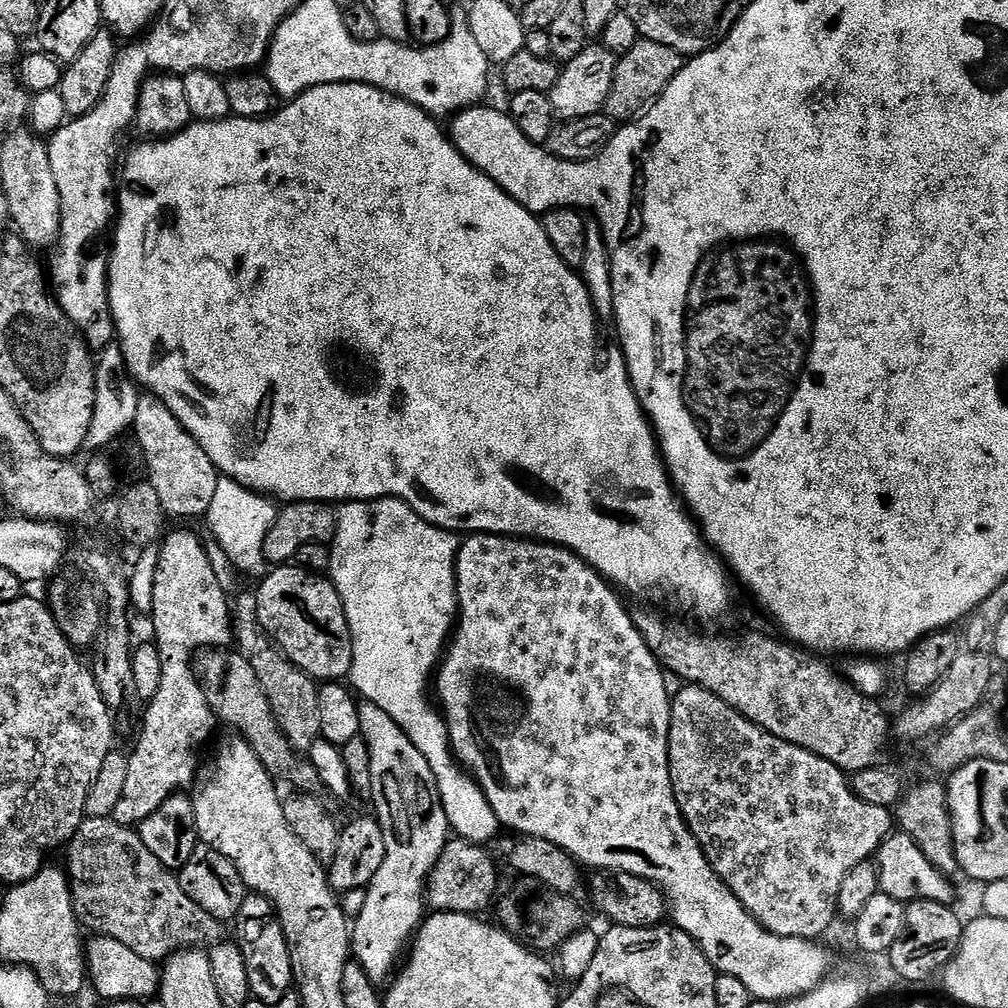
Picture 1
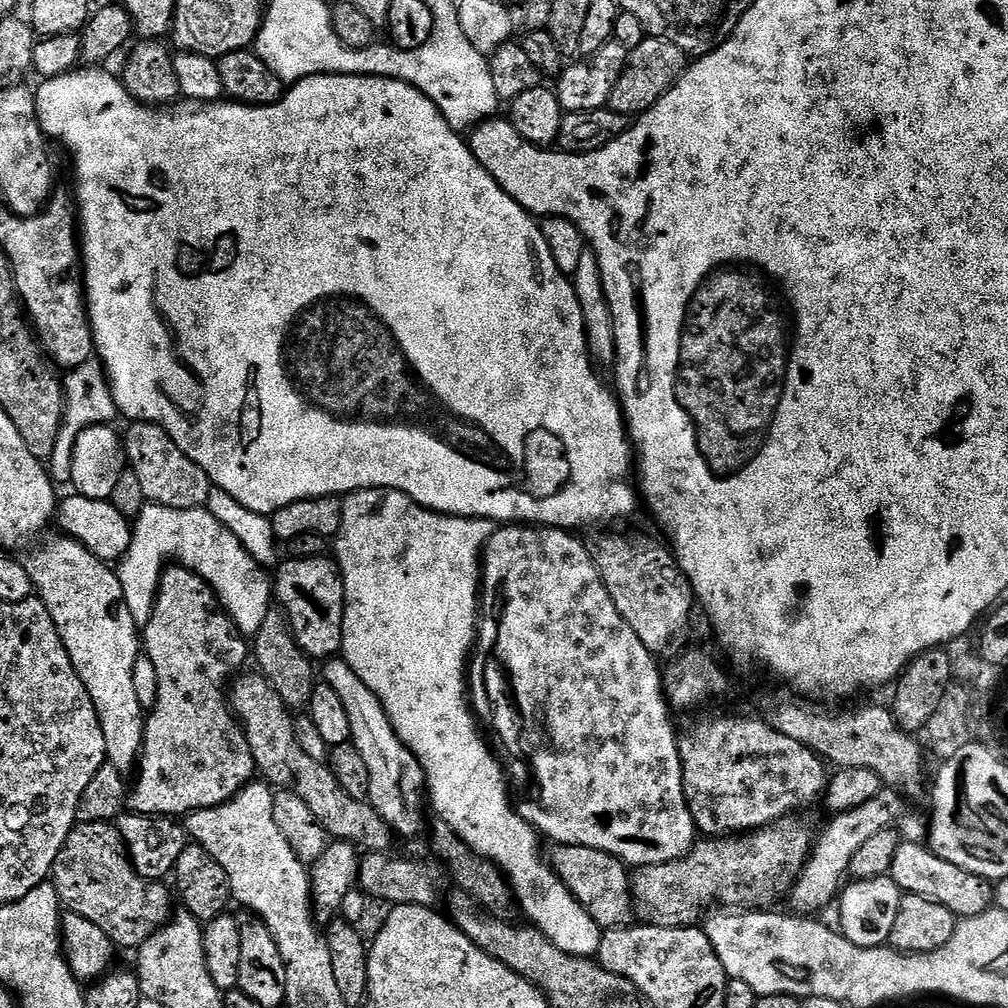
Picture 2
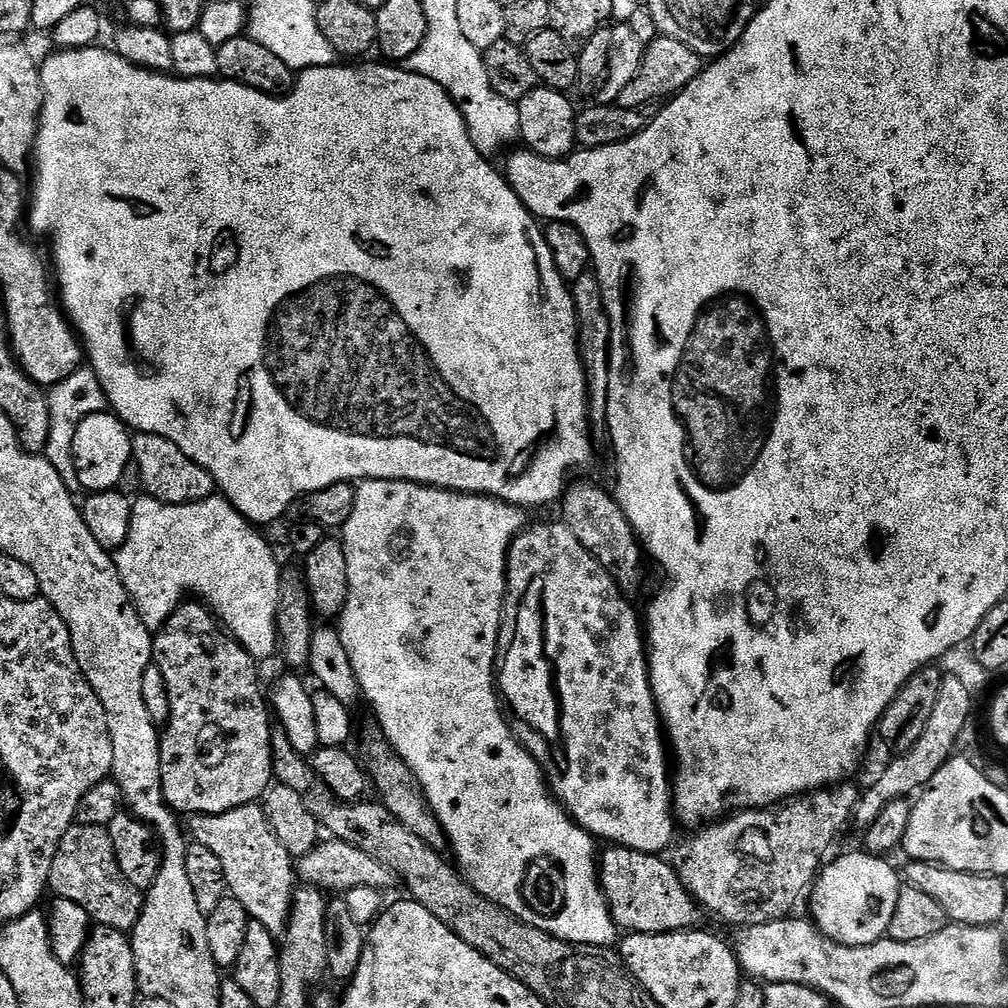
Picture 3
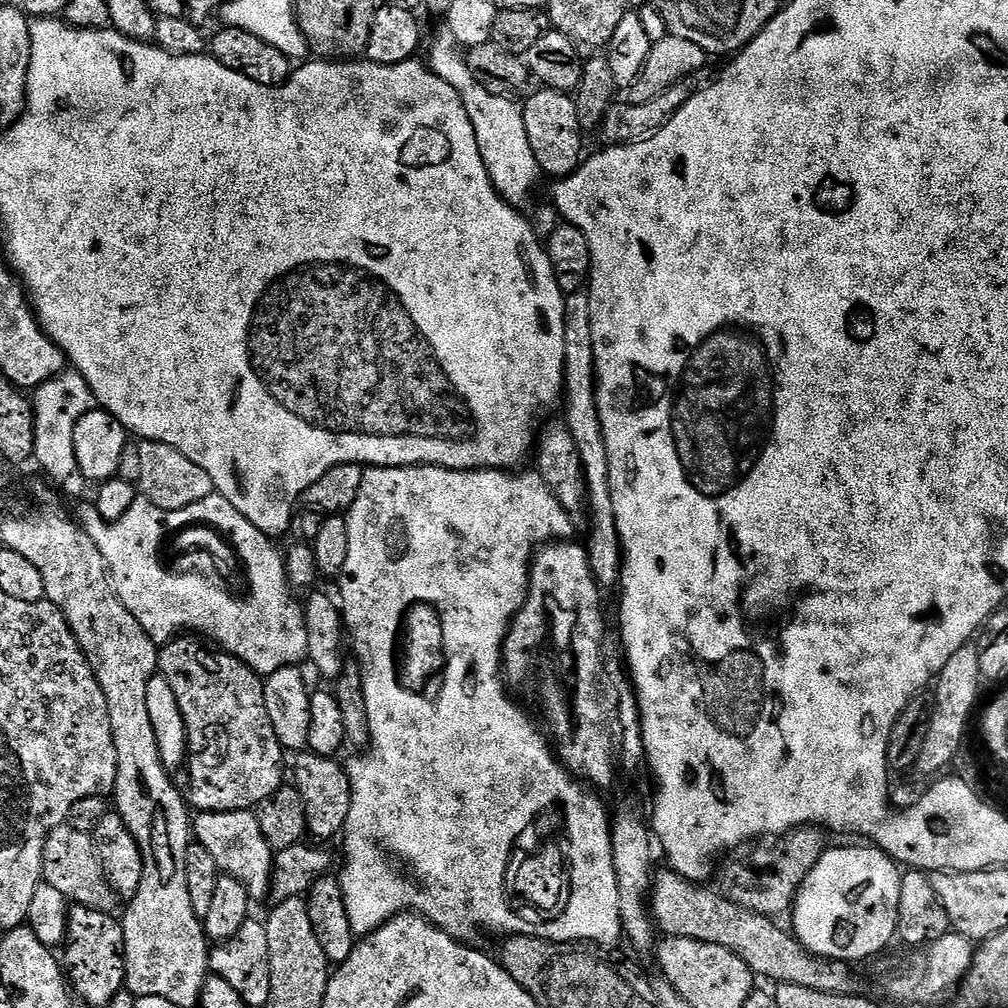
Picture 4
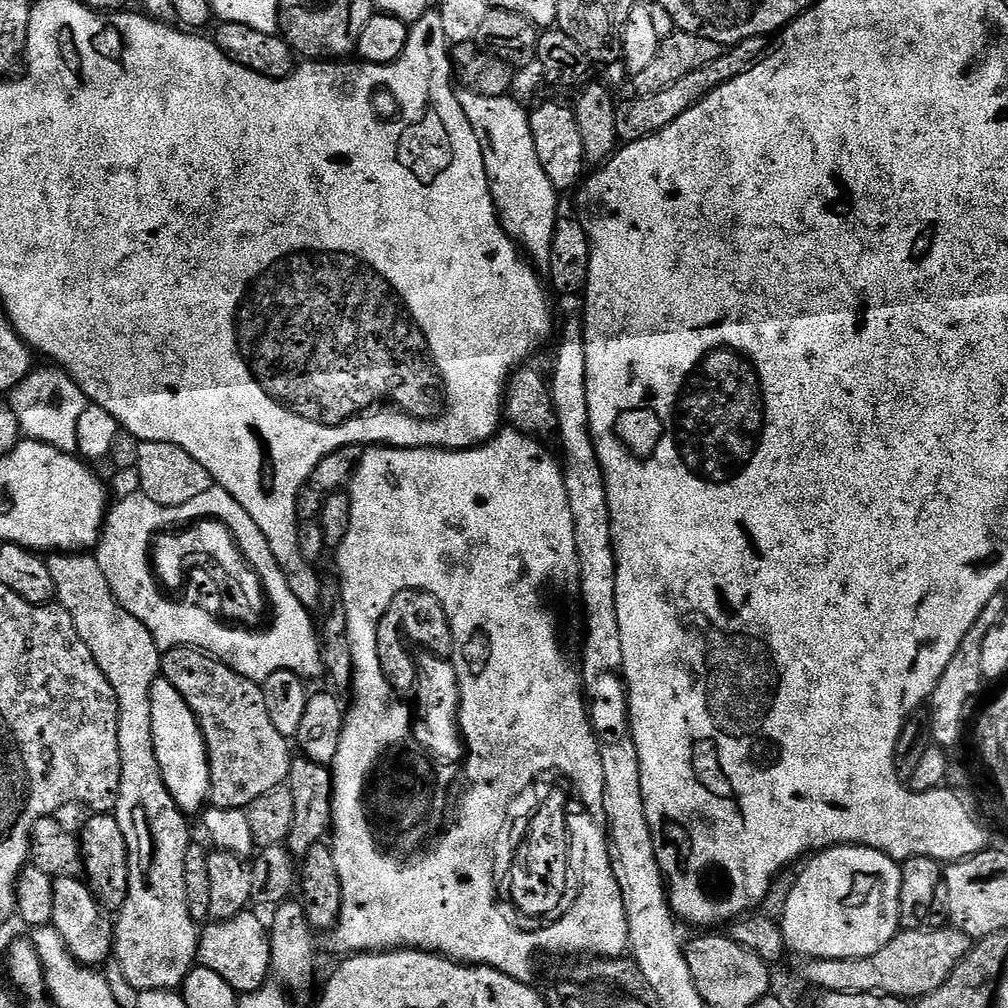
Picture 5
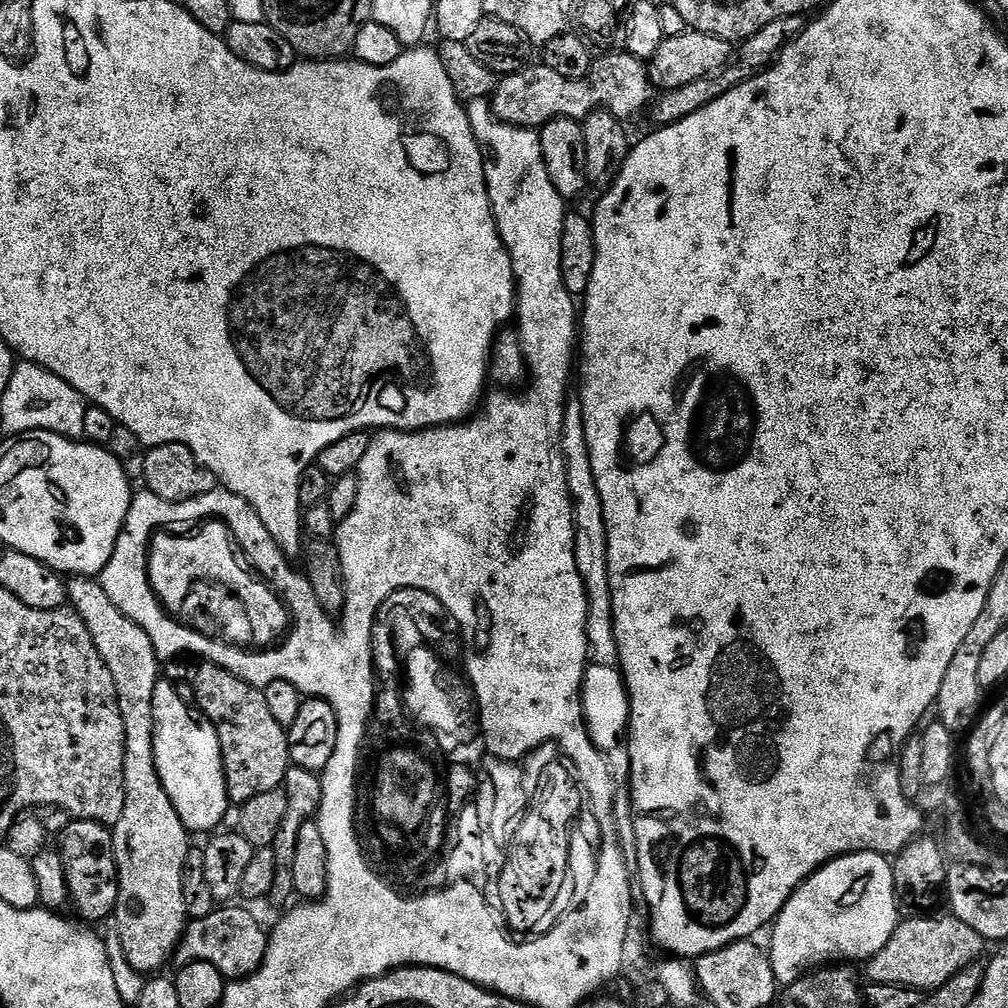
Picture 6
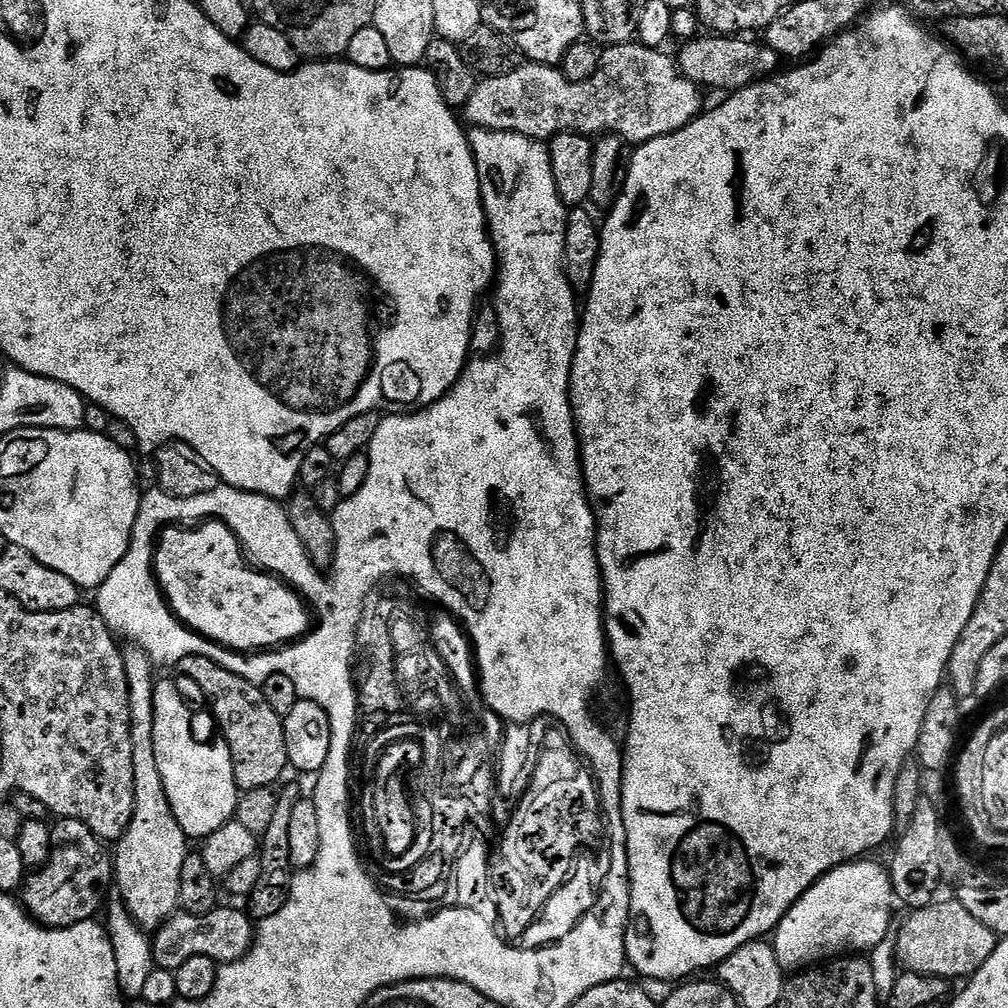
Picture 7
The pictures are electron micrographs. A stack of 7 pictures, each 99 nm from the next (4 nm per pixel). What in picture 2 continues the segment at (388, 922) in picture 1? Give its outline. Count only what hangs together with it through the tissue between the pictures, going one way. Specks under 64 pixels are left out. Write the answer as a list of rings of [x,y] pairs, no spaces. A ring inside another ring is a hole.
[[[328,658],[323,661],[322,667],[324,667],[323,683],[328,684],[330,690],[338,693],[338,699],[342,701],[342,707],[350,717],[350,734],[352,735],[350,742],[356,747],[358,754],[362,754],[362,762],[366,762],[366,774],[370,774],[368,803],[388,823],[388,827],[397,837],[418,835],[420,823],[424,820],[424,804],[426,808],[426,781],[419,758],[404,745],[402,738],[398,738],[378,694],[374,694],[374,690],[370,690],[370,686],[366,686],[366,682],[358,678],[358,674],[354,674],[354,670],[346,661],[342,658]]]

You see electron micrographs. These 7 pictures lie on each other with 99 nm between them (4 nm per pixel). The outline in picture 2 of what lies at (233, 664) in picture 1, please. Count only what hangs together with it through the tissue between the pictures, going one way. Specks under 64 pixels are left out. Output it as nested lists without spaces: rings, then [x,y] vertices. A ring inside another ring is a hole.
[[[240,674],[230,684],[230,707],[232,715],[240,722],[250,750],[254,754],[256,771],[273,789],[293,792],[306,802],[307,808],[318,818],[318,822],[329,837],[347,840],[368,852],[387,853],[394,841],[394,833],[367,800],[350,798],[346,790],[334,778],[332,769],[324,760],[315,760],[298,746],[296,720],[288,704],[282,702],[278,690],[264,679],[263,675]]]

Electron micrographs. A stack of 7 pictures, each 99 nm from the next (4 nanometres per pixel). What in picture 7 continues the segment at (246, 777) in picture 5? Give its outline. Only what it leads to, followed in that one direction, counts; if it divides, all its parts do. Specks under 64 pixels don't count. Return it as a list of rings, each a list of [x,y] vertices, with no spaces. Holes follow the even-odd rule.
[[[187,656],[182,658],[178,665],[178,671],[188,680],[196,683],[196,688],[208,699],[212,707],[212,716],[220,727],[219,735],[230,746],[230,758],[234,766],[234,782],[241,793],[259,788],[271,788],[281,783],[280,775],[289,771],[288,755],[286,754],[286,734],[284,733],[284,721],[282,717],[266,702],[266,694],[263,687],[258,684],[251,684],[246,678],[226,670],[218,662],[214,662],[205,656]]]

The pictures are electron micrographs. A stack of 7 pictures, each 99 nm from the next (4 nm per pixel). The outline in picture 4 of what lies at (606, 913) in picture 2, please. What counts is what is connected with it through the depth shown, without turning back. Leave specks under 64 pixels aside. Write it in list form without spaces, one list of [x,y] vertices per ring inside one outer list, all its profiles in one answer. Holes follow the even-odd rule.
[[[671,870],[657,871],[651,882],[650,915],[665,937],[694,938],[698,942],[710,942],[723,946],[730,954],[738,954],[757,977],[765,976],[776,984],[806,986],[808,990],[823,990],[828,994],[857,995],[861,991],[860,980],[847,972],[847,967],[829,962],[801,946],[787,927],[779,928],[771,916],[763,916],[754,910],[738,906],[727,896],[716,892],[712,886],[682,878]]]

